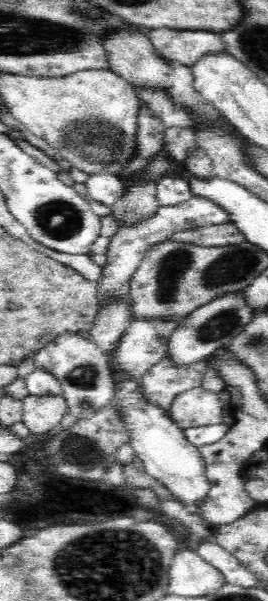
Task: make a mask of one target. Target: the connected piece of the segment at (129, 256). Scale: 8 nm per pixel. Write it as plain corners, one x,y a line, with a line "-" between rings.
193,195
186,202
181,202
178,206
159,206
156,214
149,219
137,222
135,225
121,227
119,232
111,238
108,249
107,264
102,267
102,276
97,281
97,298
101,300
111,300
113,296
125,298
130,291
130,281
140,266
142,258
157,244
165,242
169,236
185,232
185,230
199,229
215,224
231,222
229,213
219,207
219,205
209,201
208,198

